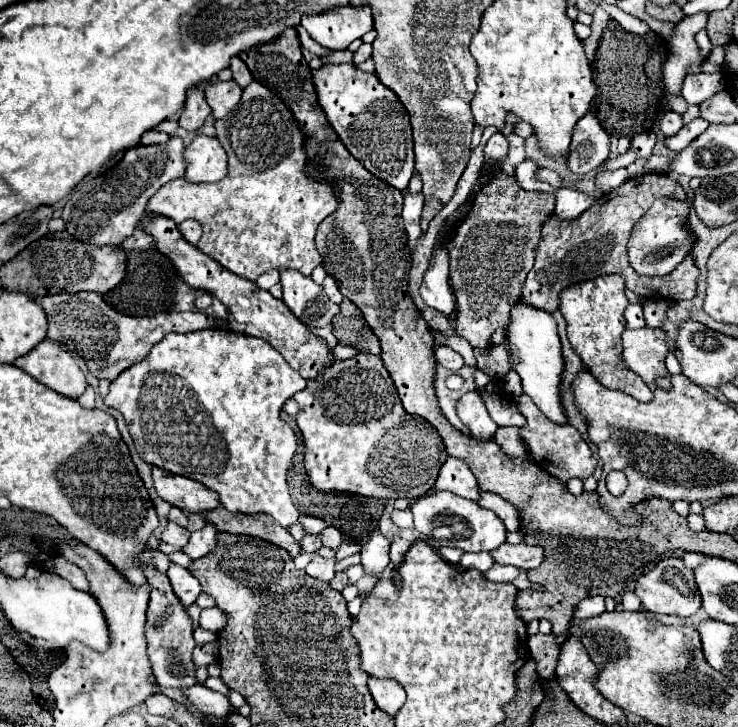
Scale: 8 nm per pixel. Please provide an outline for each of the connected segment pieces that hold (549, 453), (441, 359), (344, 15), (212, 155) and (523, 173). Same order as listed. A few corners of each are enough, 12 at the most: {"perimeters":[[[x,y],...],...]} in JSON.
{"perimeters":[[[530,396],[516,400],[530,456],[564,484],[594,474],[574,426],[548,420]],[[436,346],[436,362],[452,372],[464,366],[464,358],[458,352]],[[342,6],[300,24],[320,46],[344,50],[372,30],[368,6]],[[196,136],[184,148],[188,182],[226,176],[216,138]],[[526,158],[516,166],[516,182],[524,190],[546,192],[538,180],[538,164]]]}

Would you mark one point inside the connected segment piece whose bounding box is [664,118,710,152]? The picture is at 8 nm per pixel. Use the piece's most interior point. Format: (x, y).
(682, 140)

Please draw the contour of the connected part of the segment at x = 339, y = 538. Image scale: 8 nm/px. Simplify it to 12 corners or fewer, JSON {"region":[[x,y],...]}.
{"region":[[333,526],[319,534],[324,546],[335,552],[344,539],[342,533]]}

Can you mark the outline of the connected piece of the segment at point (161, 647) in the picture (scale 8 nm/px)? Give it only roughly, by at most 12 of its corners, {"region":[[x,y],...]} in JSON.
{"region":[[146,566],[148,656],[164,688],[196,684],[192,624]]}

